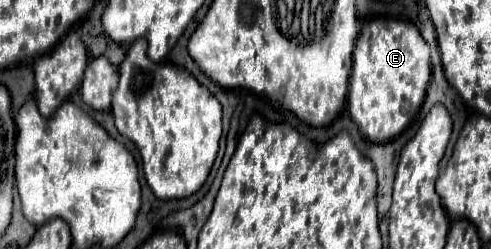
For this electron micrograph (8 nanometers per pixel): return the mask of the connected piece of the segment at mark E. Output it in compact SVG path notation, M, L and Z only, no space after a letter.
M372 19L360 29L348 91L348 111L360 131L376 143L394 139L420 109L430 83L430 49L416 25L398 19Z

